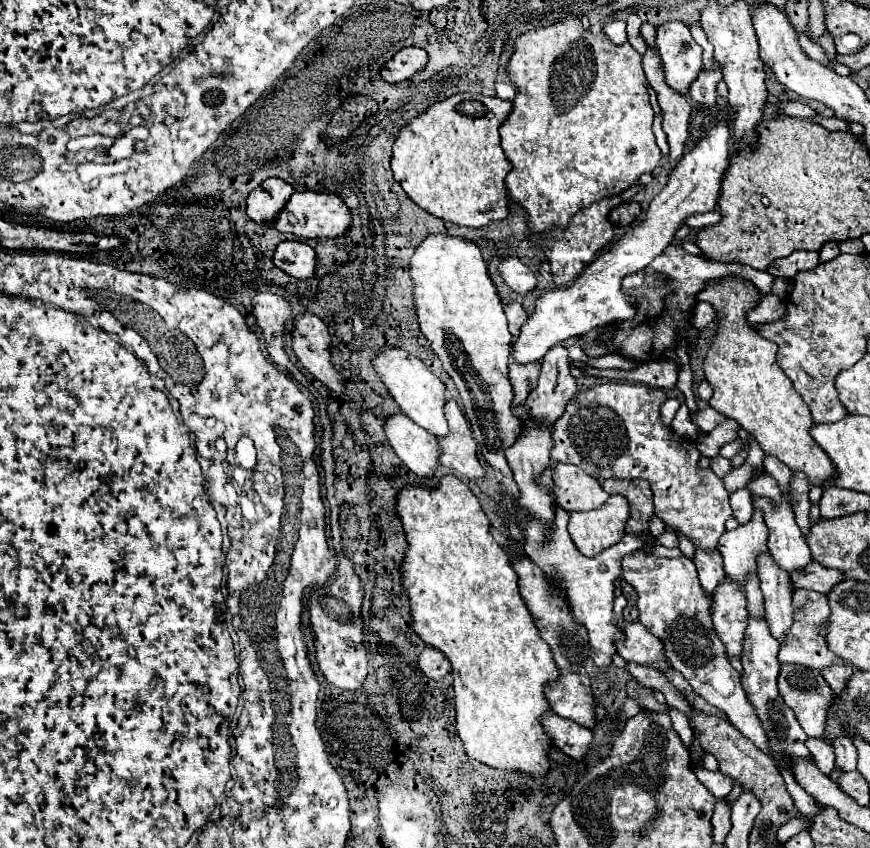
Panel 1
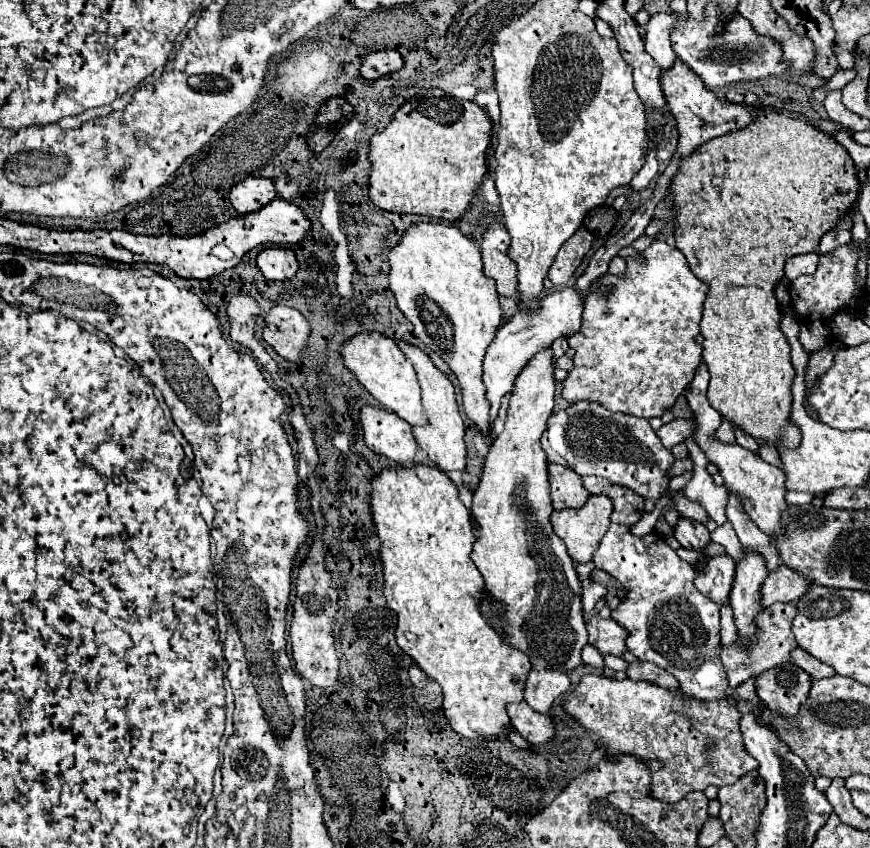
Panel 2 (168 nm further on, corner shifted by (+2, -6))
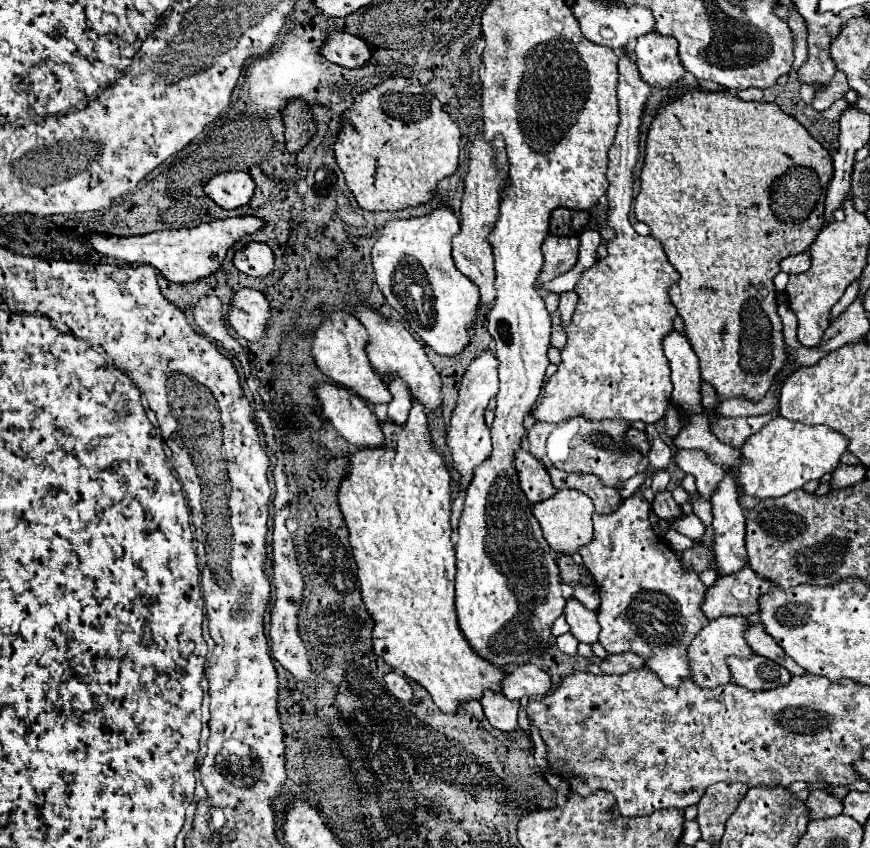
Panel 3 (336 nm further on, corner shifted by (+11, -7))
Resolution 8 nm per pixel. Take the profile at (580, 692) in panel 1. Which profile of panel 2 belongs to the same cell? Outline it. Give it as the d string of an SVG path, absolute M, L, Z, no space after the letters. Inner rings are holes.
M532 669L524 685L524 701L538 713L548 715L550 705L560 699L570 687L570 679L562 671L536 671Z

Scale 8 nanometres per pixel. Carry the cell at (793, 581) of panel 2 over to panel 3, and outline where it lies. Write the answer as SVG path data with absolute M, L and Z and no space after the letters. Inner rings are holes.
M743 568L733 576L723 576L713 588L707 588L705 614L709 620L719 616L751 616L759 612L759 598L771 592L775 582L759 576L753 568Z

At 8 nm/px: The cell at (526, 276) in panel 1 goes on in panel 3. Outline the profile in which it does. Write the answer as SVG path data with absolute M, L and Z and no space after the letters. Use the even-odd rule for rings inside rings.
M477 136L471 144L469 154L471 162L465 176L465 194L461 202L461 232L453 238L453 262L457 270L461 270L471 282L479 286L481 306L485 306L495 300L495 268L493 252L487 244L487 234L491 232L493 220L497 218L499 192L505 186L505 150L501 140L487 144L483 136Z

